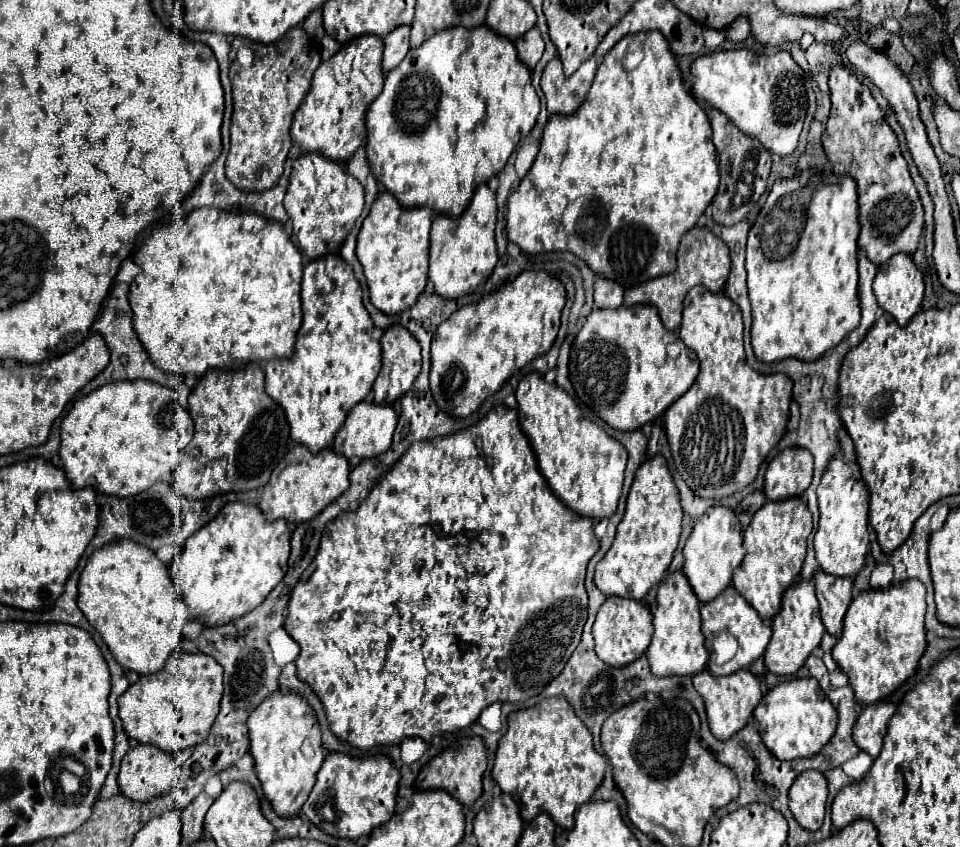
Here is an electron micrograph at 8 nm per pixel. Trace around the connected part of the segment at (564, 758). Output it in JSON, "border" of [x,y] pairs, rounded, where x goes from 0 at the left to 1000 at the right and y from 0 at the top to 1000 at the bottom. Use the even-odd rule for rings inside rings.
{"border":[[[577,822],[563,826],[554,836],[538,838],[529,845],[529,862],[519,876],[513,919],[525,937],[531,937],[542,949],[542,959],[548,970],[558,966],[563,959],[569,959],[573,961],[573,966],[577,966],[581,975],[594,980],[594,975],[598,975],[600,954],[617,942],[619,933],[627,923],[629,909],[631,909],[631,895],[619,885],[617,867],[613,864],[608,852],[598,843],[590,824]]]}

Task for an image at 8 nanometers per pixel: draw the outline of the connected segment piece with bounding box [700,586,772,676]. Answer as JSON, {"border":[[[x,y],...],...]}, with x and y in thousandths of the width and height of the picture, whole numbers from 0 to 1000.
{"border":[[[758,692],[758,694],[756,694],[748,706],[744,706],[742,711],[731,713],[729,723],[731,723],[731,746],[733,746],[733,751],[735,751],[735,763],[738,763],[738,765],[742,763],[742,751],[744,751],[748,744],[758,744],[758,746],[771,758],[771,765],[769,765],[767,774],[765,774],[763,779],[758,779],[756,784],[748,786],[748,784],[744,784],[744,779],[740,777],[740,782],[738,782],[738,786],[735,786],[735,789],[740,791],[740,796],[744,796],[744,798],[765,796],[765,793],[771,791],[771,789],[779,789],[785,779],[790,779],[790,777],[796,772],[796,767],[798,767],[800,758],[802,758],[804,744],[796,737],[796,732],[790,727],[790,723],[788,723],[763,692]]]}

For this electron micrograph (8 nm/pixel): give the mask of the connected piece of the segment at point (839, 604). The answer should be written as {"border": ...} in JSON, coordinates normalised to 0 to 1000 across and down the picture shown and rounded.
{"border":[[[852,673],[848,678],[850,689],[850,704],[854,711],[854,725],[860,744],[869,751],[877,746],[879,725],[883,720],[883,713],[888,708],[888,689],[885,682],[867,682],[858,673]]]}

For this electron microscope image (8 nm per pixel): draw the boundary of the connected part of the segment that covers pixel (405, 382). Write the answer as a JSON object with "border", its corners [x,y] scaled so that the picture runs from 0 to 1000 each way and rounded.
{"border":[[[406,385],[400,397],[396,399],[398,406],[398,437],[390,451],[390,475],[394,477],[410,477],[427,456],[431,453],[433,444],[438,442],[438,406],[435,401],[419,385]]]}

